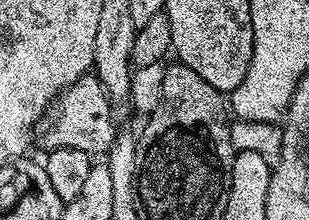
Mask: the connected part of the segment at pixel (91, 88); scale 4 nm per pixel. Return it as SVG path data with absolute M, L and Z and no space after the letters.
M89 72L73 86L67 86L41 116L34 127L35 145L40 145L44 152L58 148L78 148L89 156L107 155L118 133L116 122L112 119L112 109L113 103L96 79L95 73Z

